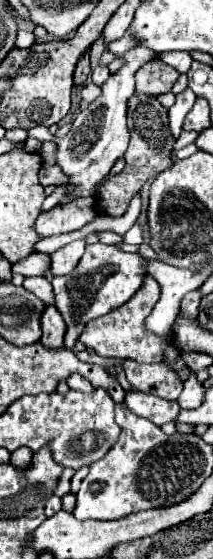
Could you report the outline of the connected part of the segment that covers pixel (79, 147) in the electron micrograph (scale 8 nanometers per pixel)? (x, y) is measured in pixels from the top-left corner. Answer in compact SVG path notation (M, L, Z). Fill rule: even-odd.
M132 49L132 53L126 53L126 65L122 65L120 71L112 73L110 79L102 85L102 97L92 101L86 111L78 113L66 137L52 139L56 143L56 165L68 177L68 185L74 187L74 191L62 197L58 205L72 203L78 197L94 197L96 187L106 179L112 165L124 155L128 147L126 101L134 93L134 73L144 63L152 61L152 57L154 53L150 53L150 49Z

